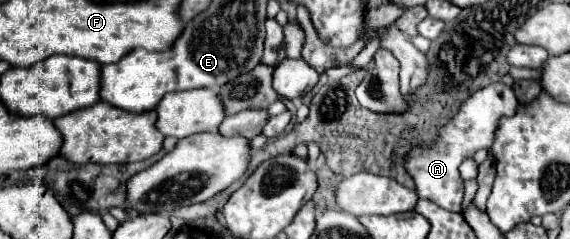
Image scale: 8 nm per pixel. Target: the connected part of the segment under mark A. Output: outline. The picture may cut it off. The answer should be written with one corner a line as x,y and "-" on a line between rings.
497,82
497,86
487,86
485,90
471,94
471,98
465,100
461,110
457,112
457,118
453,118
453,122
449,122
449,126
445,130
441,130
441,142
437,142
437,146
427,148
427,150
415,148
407,156
405,168
415,180
419,198
427,198
445,210
461,212
463,180
459,176
459,164
463,162
465,156
473,156
481,148
491,148
499,120
503,116
513,116
517,110
517,104
519,102
517,102
513,90
501,82

